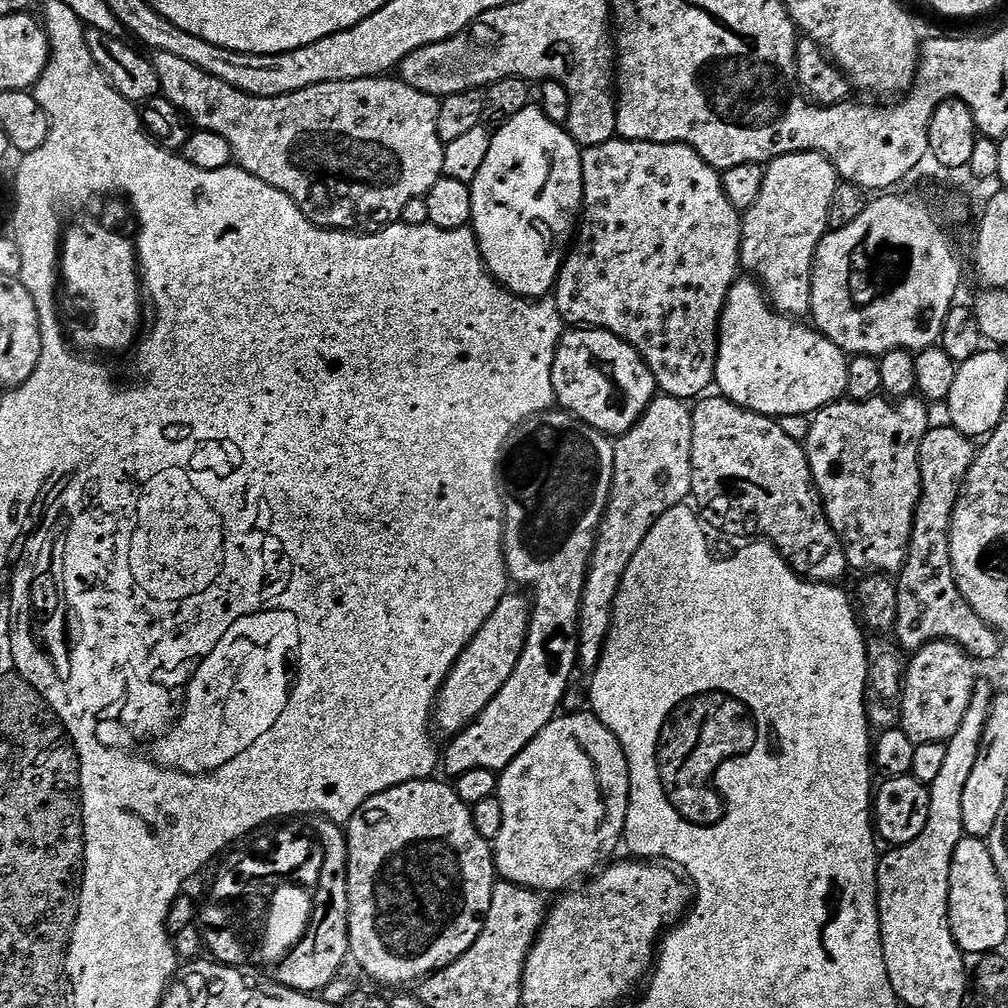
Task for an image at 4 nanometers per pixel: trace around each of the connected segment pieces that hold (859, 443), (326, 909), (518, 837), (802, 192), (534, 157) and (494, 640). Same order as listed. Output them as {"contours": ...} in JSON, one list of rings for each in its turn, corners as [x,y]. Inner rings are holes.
{"contours":[[[[883,395],[875,396],[872,400],[849,400],[841,398],[827,404],[819,412],[811,417],[812,425],[808,428],[808,440],[806,439],[806,451],[812,477],[816,483],[816,489],[820,492],[820,501],[824,503],[824,512],[832,523],[832,528],[838,534],[838,538],[844,547],[844,553],[848,559],[849,569],[860,571],[860,574],[885,573],[896,574],[903,568],[908,557],[908,547],[912,541],[912,527],[916,517],[916,507],[920,505],[920,443],[928,433],[930,421],[928,421],[929,405],[923,399],[915,395],[906,396],[903,400],[893,402]]],[[[327,891],[312,896],[312,920],[308,932],[300,940],[298,946],[288,952],[286,958],[277,963],[276,981],[281,987],[295,992],[319,993],[330,981],[339,977],[344,959],[350,956],[350,941],[346,932],[346,908],[343,903],[328,904],[330,898]],[[320,936],[340,936],[336,944],[320,944]],[[320,968],[324,968],[320,972]]],[[[591,711],[564,715],[550,721],[498,776],[502,830],[494,842],[494,855],[499,879],[544,894],[563,893],[607,865],[616,847],[621,847],[628,813],[628,759],[618,738]]],[[[820,152],[786,154],[776,160],[767,161],[758,198],[743,213],[740,221],[740,262],[743,271],[763,285],[768,303],[781,316],[804,318],[811,313],[812,262],[816,258],[820,239],[829,231],[830,198],[834,198],[837,183],[836,167]]],[[[530,106],[526,110],[522,110],[522,114],[514,114],[508,120],[503,121],[499,125],[500,129],[492,132],[492,141],[490,142],[490,154],[486,154],[486,162],[482,162],[482,170],[478,170],[478,174],[471,182],[472,190],[472,224],[477,240],[480,241],[480,254],[484,257],[484,265],[491,272],[492,277],[507,288],[516,296],[523,296],[533,302],[539,301],[540,296],[544,296],[553,291],[556,287],[556,279],[560,276],[560,268],[564,264],[564,258],[569,251],[570,245],[574,240],[574,233],[578,228],[578,221],[582,216],[584,207],[584,179],[582,178],[582,149],[576,140],[573,139],[567,129],[561,125],[555,124],[546,116],[540,106]],[[517,220],[520,225],[516,228],[513,236],[508,236],[508,224],[512,224]]],[[[505,594],[500,599],[494,614],[486,618],[482,630],[474,634],[445,678],[434,709],[434,724],[437,729],[440,727],[447,734],[463,732],[482,714],[482,710],[486,710],[498,690],[502,690],[502,686],[506,686],[506,682],[514,674],[514,666],[518,666],[518,658],[522,658],[526,646],[528,627],[532,621],[532,604],[527,595],[512,595]]]]}

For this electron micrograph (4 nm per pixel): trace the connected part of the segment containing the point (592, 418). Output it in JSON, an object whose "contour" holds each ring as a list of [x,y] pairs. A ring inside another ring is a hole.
{"contour":[[[576,326],[565,331],[556,351],[552,375],[560,378],[556,380],[559,407],[609,438],[629,432],[658,395],[654,374],[639,352],[613,332],[599,328]]]}

